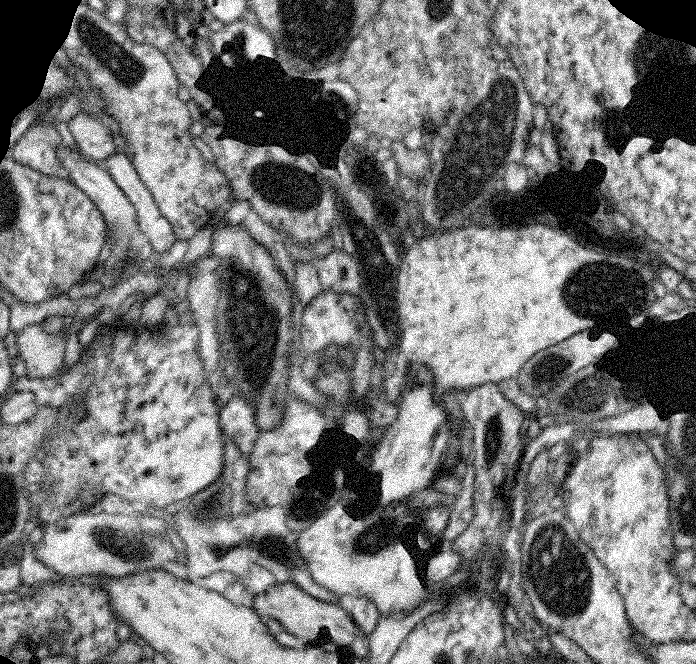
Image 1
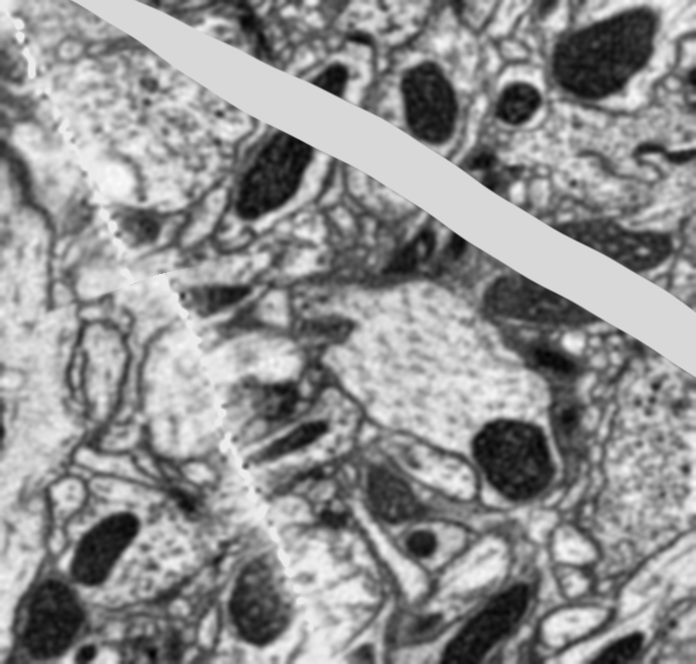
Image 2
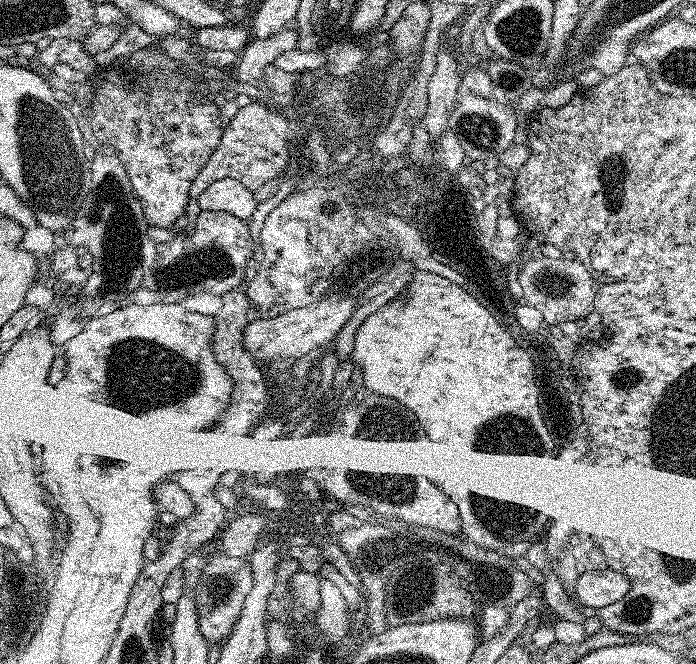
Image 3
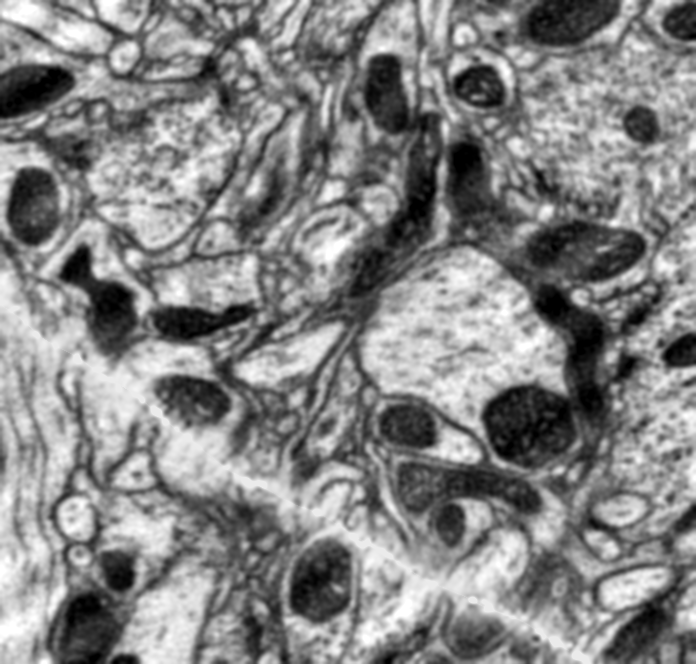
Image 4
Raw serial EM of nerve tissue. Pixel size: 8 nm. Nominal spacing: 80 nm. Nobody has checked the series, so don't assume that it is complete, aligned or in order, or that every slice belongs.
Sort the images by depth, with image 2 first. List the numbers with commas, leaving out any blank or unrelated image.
2, 1, 4, 3

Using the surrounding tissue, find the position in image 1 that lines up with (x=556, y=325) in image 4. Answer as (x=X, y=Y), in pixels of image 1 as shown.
(x=527, y=220)

